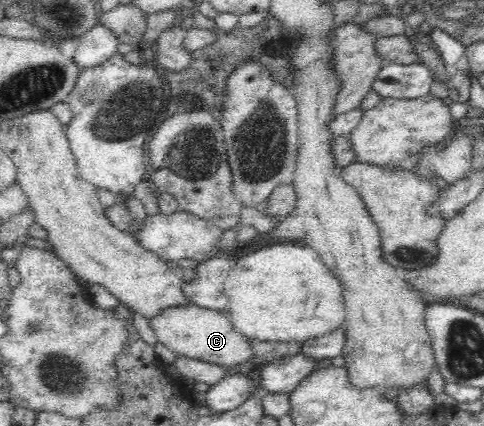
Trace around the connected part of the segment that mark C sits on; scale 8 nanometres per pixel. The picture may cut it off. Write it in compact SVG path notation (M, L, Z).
M193 304L166 307L157 315L147 318L148 326L155 334L156 343L165 345L167 349L176 353L177 356L185 356L191 359L199 359L207 363L217 364L223 367L237 365L249 361L252 356L251 346L247 336L239 333L230 321L229 311L215 311Z

